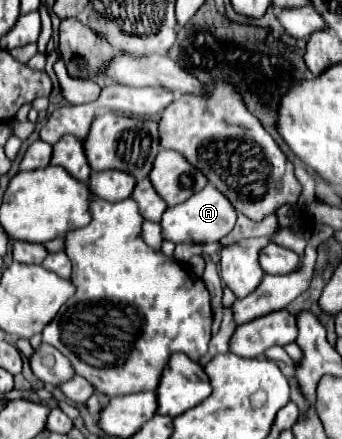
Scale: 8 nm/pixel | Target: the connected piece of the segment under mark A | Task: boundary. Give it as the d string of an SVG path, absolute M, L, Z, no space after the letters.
M206 184L204 190L192 194L192 198L188 198L186 202L168 208L162 214L160 226L162 226L162 238L174 244L180 244L180 242L210 244L226 236L234 228L234 222L236 222L236 210L232 210L232 204L228 202L228 198L224 198L224 194L220 194L212 184Z

